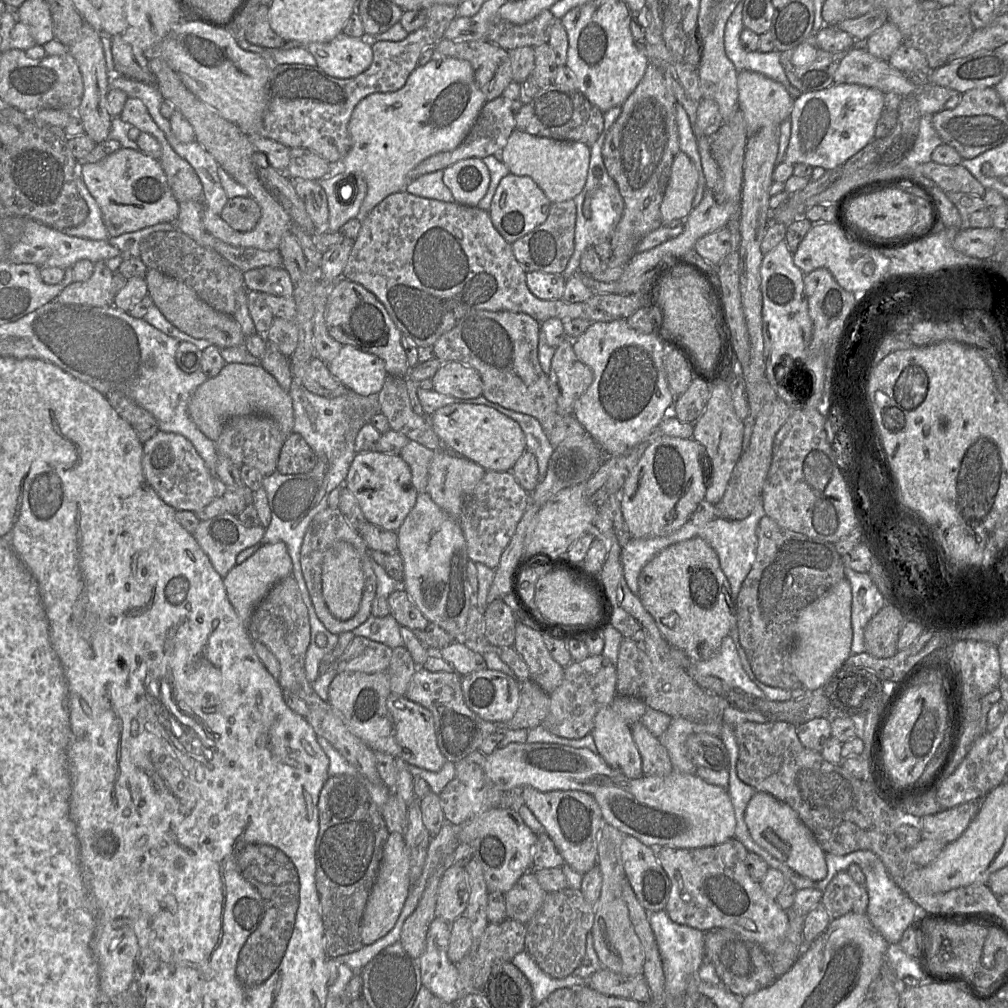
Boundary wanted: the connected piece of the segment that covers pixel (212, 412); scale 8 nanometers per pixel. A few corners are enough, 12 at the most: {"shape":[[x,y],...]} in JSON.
{"shape":[[226,363],[188,414],[213,442],[236,416],[268,416],[286,437],[291,396],[260,364]]}

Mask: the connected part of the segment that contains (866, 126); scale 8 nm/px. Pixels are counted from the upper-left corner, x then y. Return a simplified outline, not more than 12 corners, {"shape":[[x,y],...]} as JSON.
{"shape":[[802,93],[783,162],[841,166],[874,139],[884,93]]}

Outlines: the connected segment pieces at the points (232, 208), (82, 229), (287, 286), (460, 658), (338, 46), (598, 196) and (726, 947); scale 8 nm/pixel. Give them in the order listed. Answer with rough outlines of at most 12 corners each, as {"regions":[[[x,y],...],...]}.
{"regions":[[[252,197],[228,199],[219,215],[239,232],[254,229],[261,209]],[[79,165],[75,182],[88,205],[81,225],[59,231],[74,237],[108,240],[102,214],[81,178]],[[284,267],[243,273],[246,288],[293,298],[294,284]],[[454,640],[437,653],[460,676],[487,668],[483,655]],[[342,32],[306,48],[319,68],[338,79],[361,74],[371,44]],[[621,107],[603,113],[576,205],[574,251],[562,273],[578,272],[586,248],[611,239],[623,198],[602,158]],[[705,932],[705,960],[740,998],[777,978],[763,948]]]}

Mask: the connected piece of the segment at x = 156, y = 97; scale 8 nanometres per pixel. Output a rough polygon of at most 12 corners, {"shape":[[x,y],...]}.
{"shape":[[120,75],[109,88],[140,99],[168,140],[172,129],[160,113],[164,98],[155,84]]}

